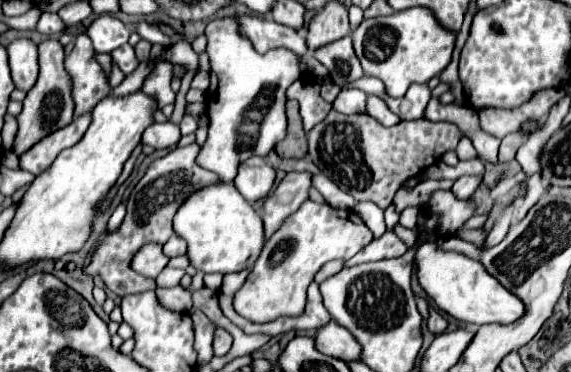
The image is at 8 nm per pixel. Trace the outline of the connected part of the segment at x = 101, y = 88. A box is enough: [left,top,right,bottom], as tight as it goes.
[66,32,110,116]

